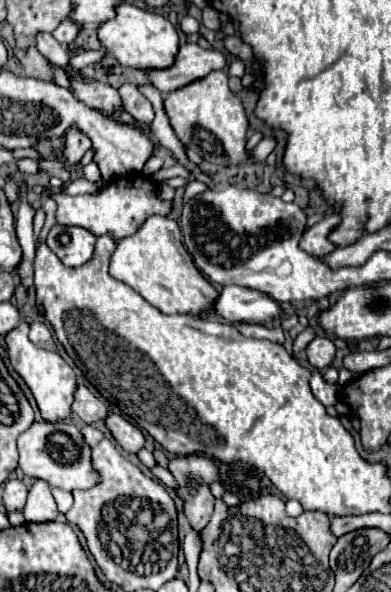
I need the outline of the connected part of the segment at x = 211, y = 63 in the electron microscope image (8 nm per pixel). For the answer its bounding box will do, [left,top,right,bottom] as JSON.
[149,44,227,94]

